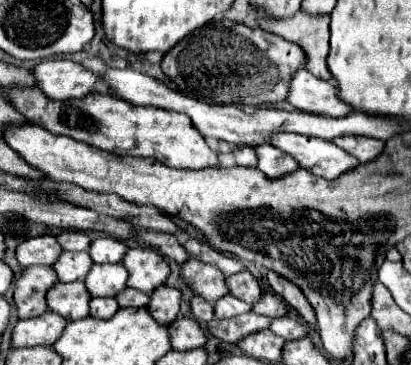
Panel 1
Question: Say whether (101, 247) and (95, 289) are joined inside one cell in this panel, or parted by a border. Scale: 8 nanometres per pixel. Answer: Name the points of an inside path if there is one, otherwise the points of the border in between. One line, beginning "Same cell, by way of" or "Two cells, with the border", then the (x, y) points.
Two cells, with the border (95, 263), (101, 265), (116, 265), (122, 263)

